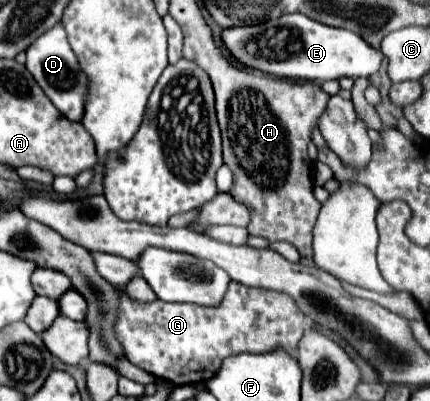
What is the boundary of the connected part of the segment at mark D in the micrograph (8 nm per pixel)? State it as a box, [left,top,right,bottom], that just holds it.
[26,24,86,122]

